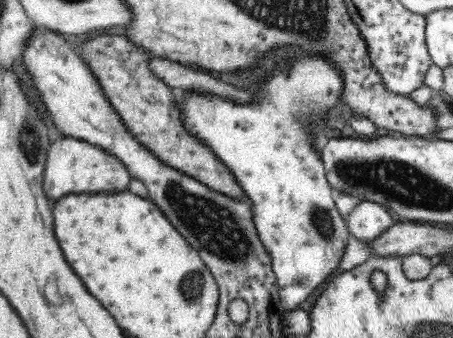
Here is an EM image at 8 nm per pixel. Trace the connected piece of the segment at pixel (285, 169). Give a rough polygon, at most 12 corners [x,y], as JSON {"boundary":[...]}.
{"boundary":[[304,57],[256,106],[181,95],[252,199],[282,310],[338,272],[351,232],[300,117],[341,76]]}

